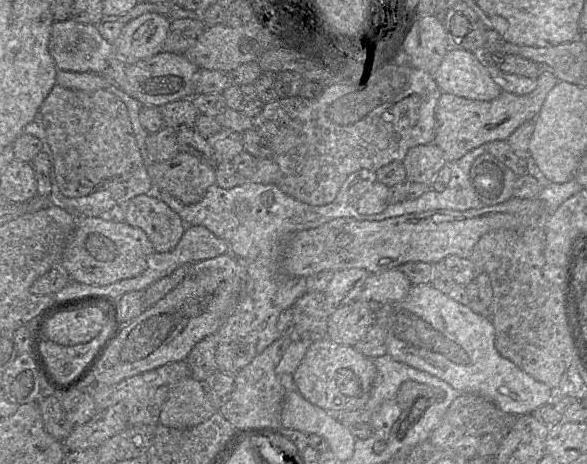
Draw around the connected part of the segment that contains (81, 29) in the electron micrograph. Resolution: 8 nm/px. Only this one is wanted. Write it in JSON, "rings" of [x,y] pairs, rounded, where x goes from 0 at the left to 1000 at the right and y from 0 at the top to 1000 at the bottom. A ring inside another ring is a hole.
{"rings":[[[121,39],[92,45],[82,108],[99,151],[135,157],[174,159],[193,123],[193,97],[170,75],[164,54],[135,50]]]}

